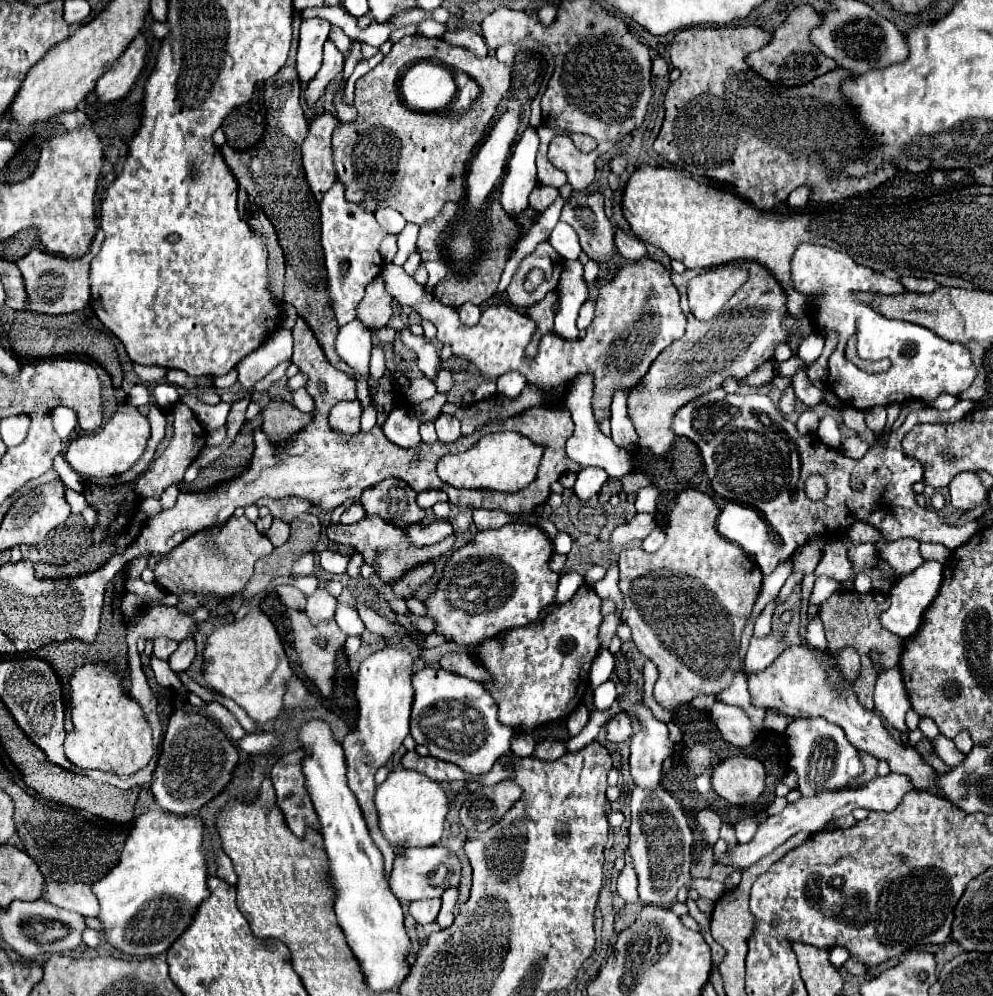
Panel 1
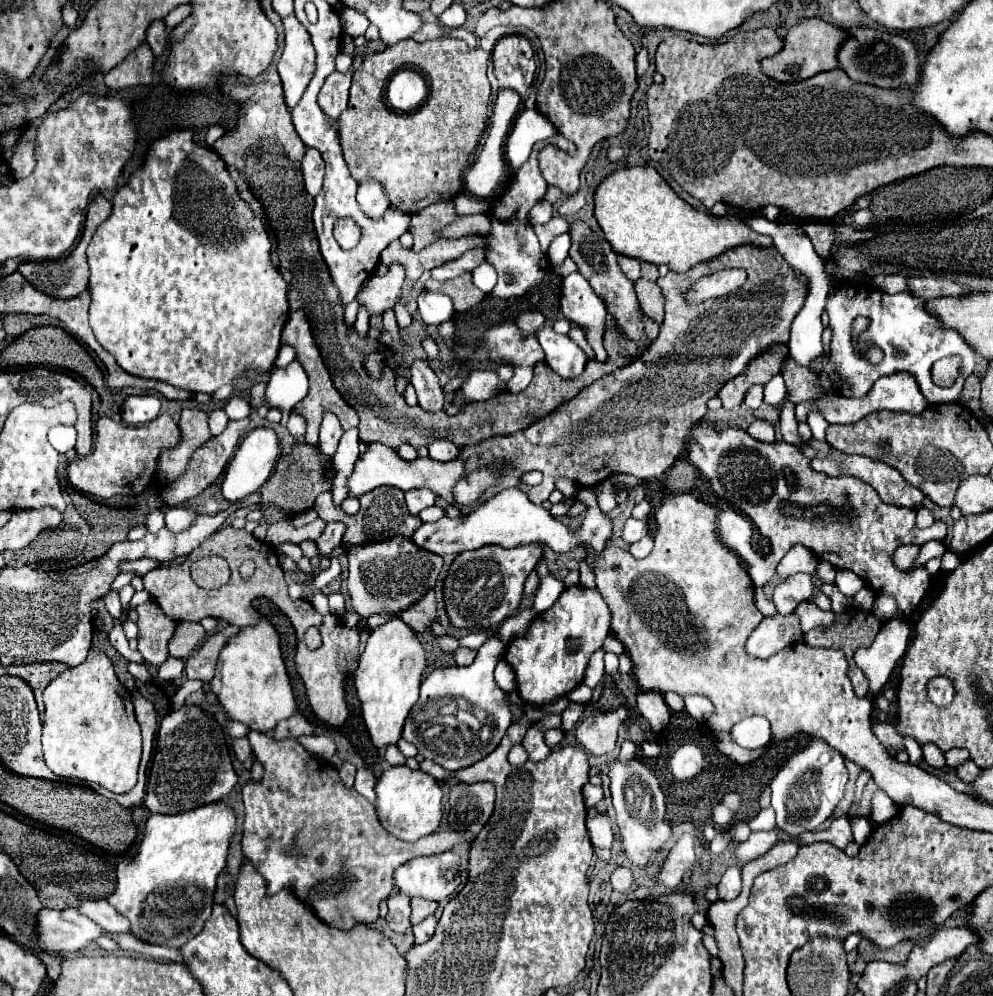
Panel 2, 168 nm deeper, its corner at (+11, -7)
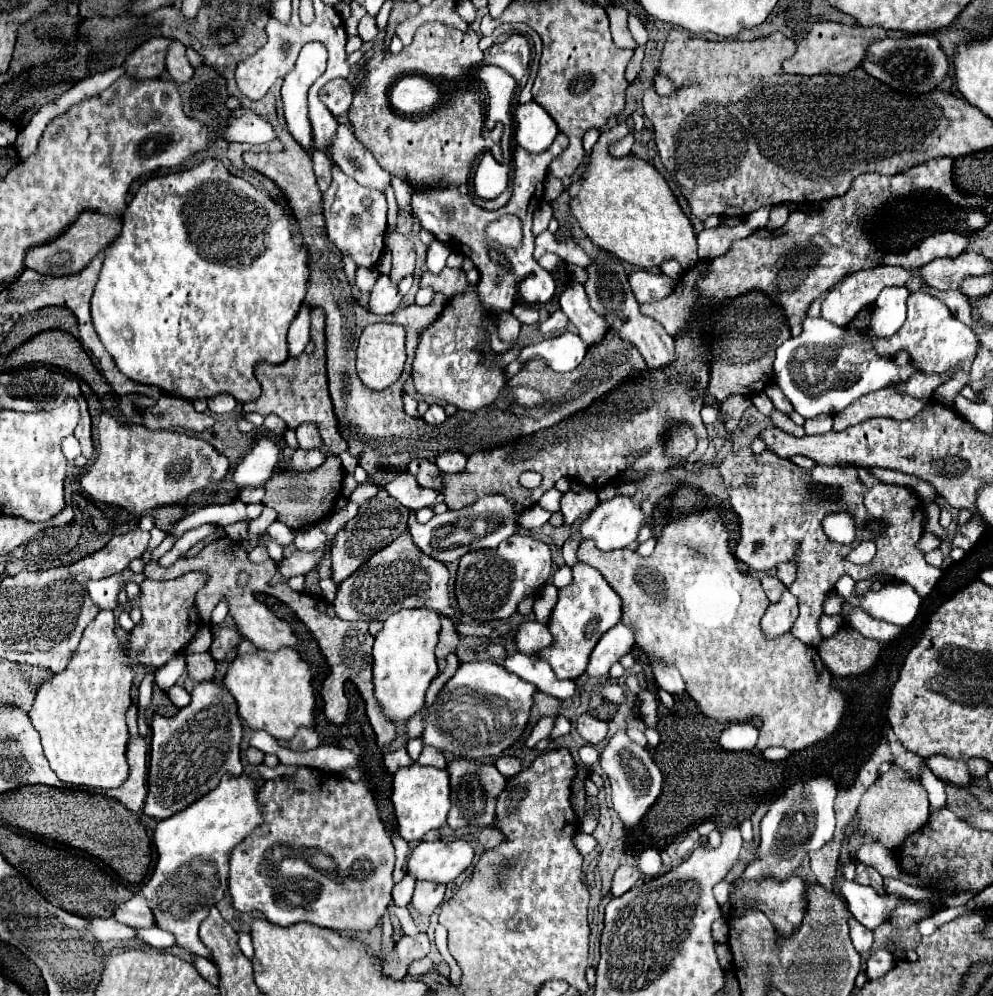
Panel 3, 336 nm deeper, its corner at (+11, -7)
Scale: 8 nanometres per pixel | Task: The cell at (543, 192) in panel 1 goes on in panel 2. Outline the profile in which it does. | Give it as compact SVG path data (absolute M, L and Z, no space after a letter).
M541 200L537 202L531 212L529 212L529 224L545 224L553 218L553 206L547 202L547 200Z

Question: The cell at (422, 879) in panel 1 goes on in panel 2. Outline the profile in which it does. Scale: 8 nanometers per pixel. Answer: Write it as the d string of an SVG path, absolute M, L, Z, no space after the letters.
M455 852L419 856L405 862L395 872L395 888L409 894L411 898L423 896L443 902L459 888L461 872L463 860Z

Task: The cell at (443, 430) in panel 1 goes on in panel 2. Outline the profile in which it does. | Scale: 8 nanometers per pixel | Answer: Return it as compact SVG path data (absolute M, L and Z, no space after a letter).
M435 440L431 442L429 446L429 458L437 460L437 462L449 462L449 460L455 460L459 456L459 448L451 446L451 442L445 442L445 440Z

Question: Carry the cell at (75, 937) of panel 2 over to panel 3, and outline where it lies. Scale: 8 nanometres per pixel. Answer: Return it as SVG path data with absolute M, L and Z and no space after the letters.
M87 918L87 920L89 920L89 932L99 942L117 942L135 938L135 928L121 926L119 922L113 922L113 918Z

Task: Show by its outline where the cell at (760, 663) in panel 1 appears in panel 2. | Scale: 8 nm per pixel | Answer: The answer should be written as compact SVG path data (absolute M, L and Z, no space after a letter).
M797 612L793 614L775 614L769 618L763 618L763 622L753 630L747 642L749 654L755 658L769 658L789 646L789 642L795 640L795 636L801 636L801 626L799 626L799 616Z

